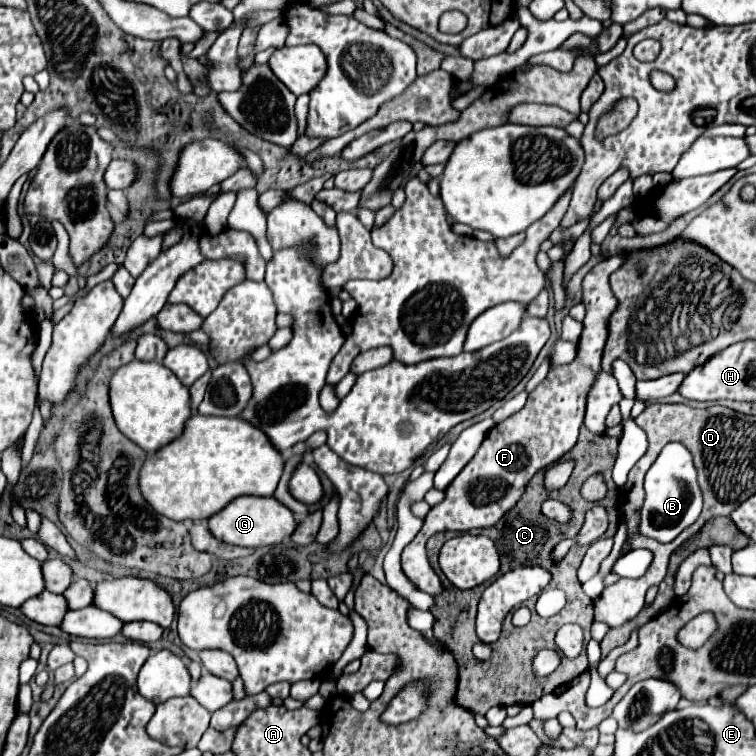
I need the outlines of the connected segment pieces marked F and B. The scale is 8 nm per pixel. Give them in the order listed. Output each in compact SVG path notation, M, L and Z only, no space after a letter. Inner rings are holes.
M604 261L584 277L582 303L586 307L586 317L576 359L568 365L552 369L548 377L528 395L526 405L518 413L492 427L492 433L488 431L476 455L446 489L446 499L428 511L422 529L404 547L402 571L420 591L432 597L444 591L440 577L434 573L426 557L426 541L432 535L444 531L466 533L494 525L500 517L504 517L504 513L508 513L508 509L512 509L512 505L516 505L516 501L520 501L528 481L540 469L558 463L576 445L578 431L584 423L586 399L600 373L600 357L604 353L604 341L608 339L608 317L612 317L618 307L618 301L606 283Z
M666 445L654 465L648 469L644 479L644 505L640 509L638 533L652 537L660 543L668 543L682 529L692 525L702 513L702 489L696 481L696 467L692 463L692 453L684 445Z

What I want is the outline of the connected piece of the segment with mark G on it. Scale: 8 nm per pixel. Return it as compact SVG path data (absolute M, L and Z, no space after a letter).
M242 495L230 501L222 511L218 511L208 519L208 525L210 533L216 539L254 549L260 545L276 545L286 537L290 537L298 527L294 513L286 505L282 505L276 497L252 497L252 495Z

